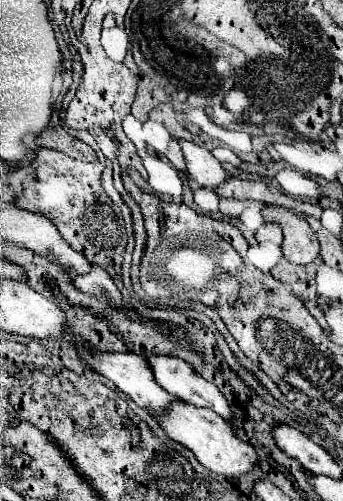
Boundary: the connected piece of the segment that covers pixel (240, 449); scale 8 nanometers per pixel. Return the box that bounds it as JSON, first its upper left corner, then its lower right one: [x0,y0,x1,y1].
[151,401,259,479]

